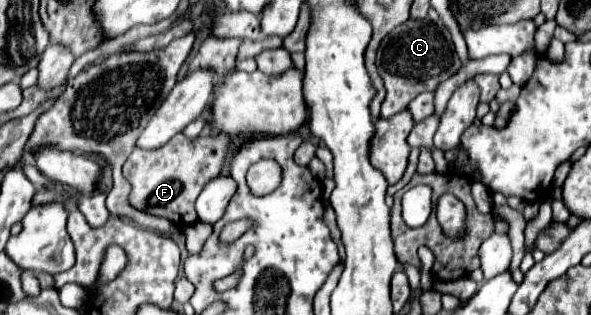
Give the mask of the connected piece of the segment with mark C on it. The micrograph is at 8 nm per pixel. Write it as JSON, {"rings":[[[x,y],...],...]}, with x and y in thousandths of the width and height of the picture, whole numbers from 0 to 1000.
{"rings":[[[690,63],[657,102],[640,152],[636,178],[640,235],[653,273],[653,311],[646,324],[643,375],[660,375],[690,343],[690,330],[721,286],[738,286],[745,260],[768,241],[782,197],[768,159],[761,108],[755,95],[741,95],[734,76],[717,76],[711,63]]]}

